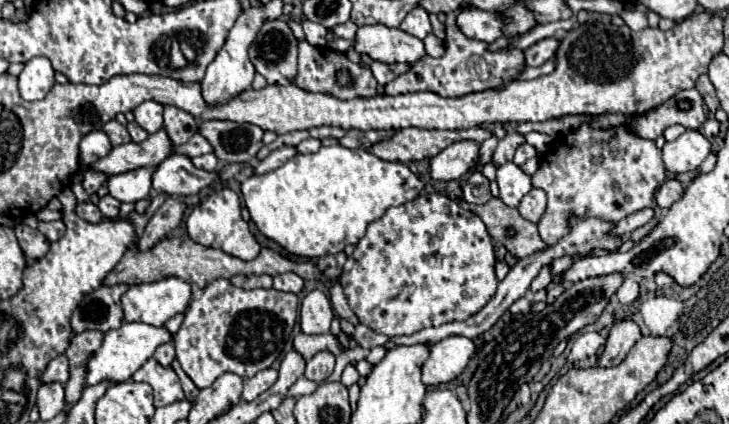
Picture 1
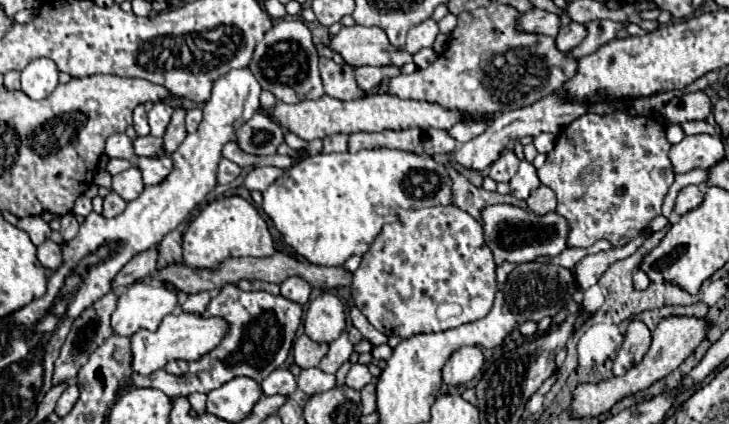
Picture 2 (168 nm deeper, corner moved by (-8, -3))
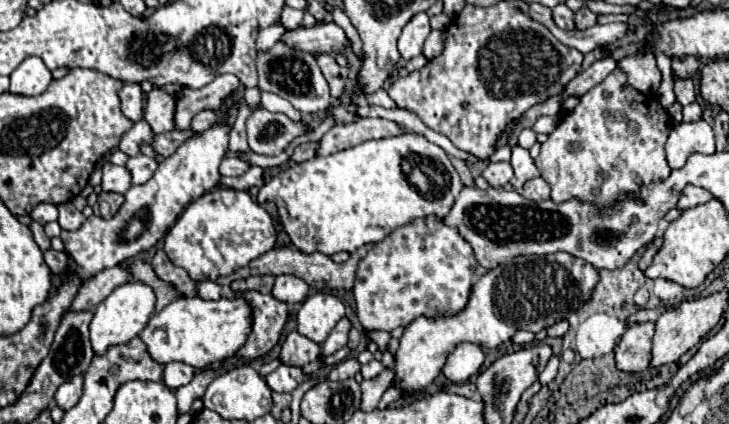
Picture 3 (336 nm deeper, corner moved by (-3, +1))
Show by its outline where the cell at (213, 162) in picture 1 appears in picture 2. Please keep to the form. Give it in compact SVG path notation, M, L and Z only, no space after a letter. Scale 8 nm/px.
M222 159L218 165L218 183L230 183L240 175L240 167L228 159Z

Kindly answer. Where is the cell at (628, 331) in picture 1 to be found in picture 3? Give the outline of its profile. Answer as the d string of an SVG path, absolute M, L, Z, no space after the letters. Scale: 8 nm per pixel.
M635 323L627 327L619 345L615 347L615 361L621 371L645 371L649 367L653 333L653 323Z

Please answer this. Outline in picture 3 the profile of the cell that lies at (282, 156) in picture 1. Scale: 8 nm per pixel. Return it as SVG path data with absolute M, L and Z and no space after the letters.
M251 167L241 177L221 177L221 185L231 187L231 189L241 189L241 191L247 191L253 185L261 187L263 185L263 169L261 167Z

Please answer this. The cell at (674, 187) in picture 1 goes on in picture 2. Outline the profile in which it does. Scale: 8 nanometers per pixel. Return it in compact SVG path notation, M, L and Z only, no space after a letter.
M688 185L688 187L684 187L684 189L678 193L674 211L676 211L678 215L684 215L684 213L688 213L690 209L698 207L698 205L702 203L702 197L704 197L704 193L702 193L696 185Z

